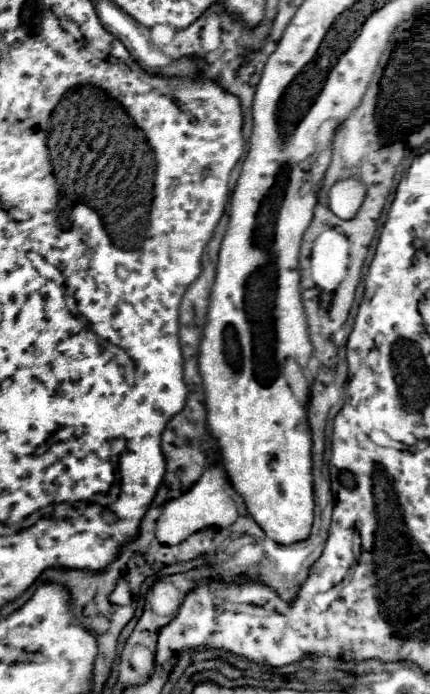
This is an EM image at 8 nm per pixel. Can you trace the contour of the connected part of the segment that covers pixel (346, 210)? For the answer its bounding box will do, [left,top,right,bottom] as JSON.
[329,178,365,220]

